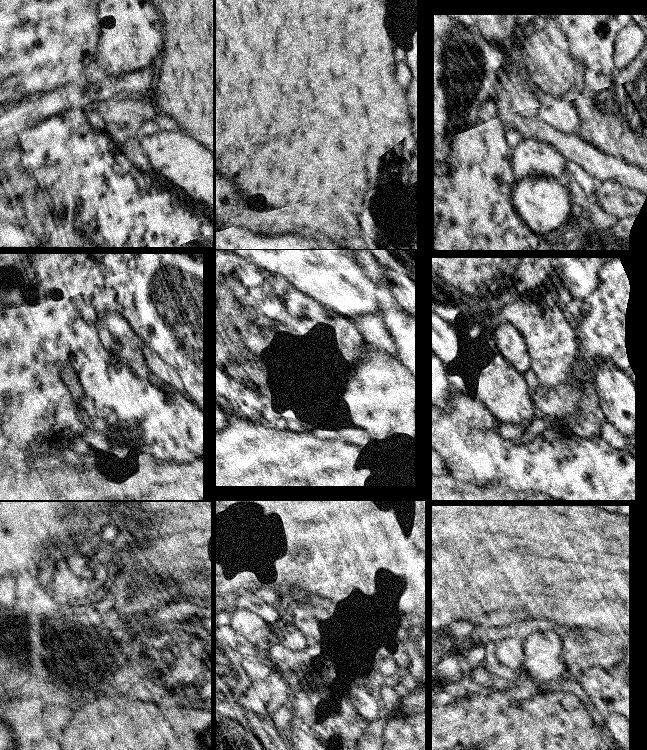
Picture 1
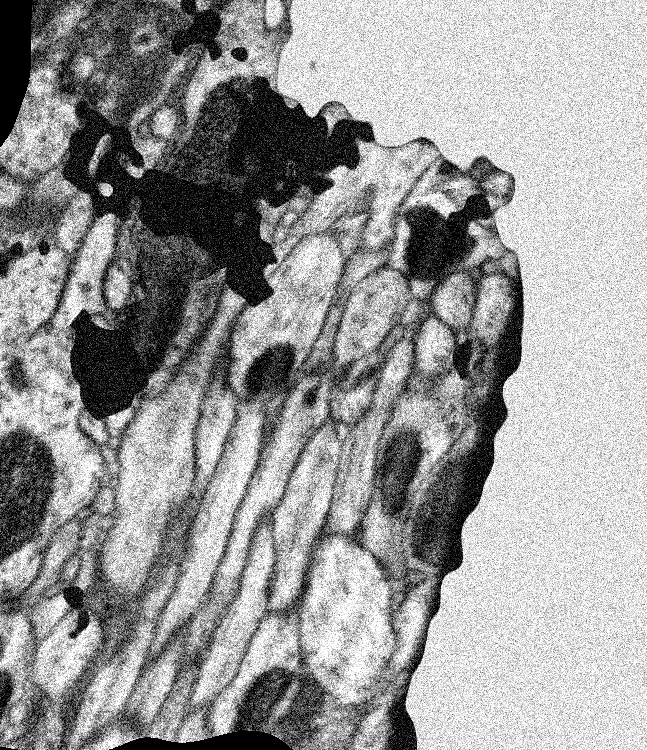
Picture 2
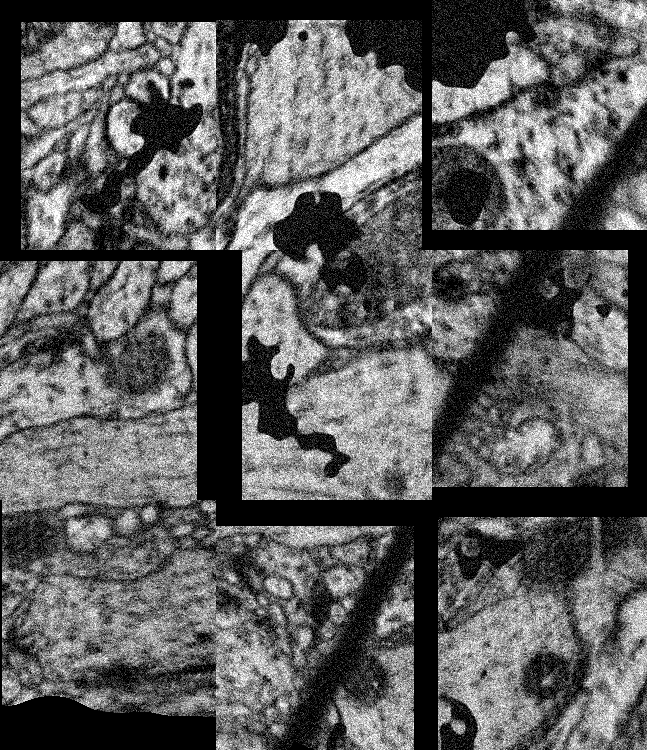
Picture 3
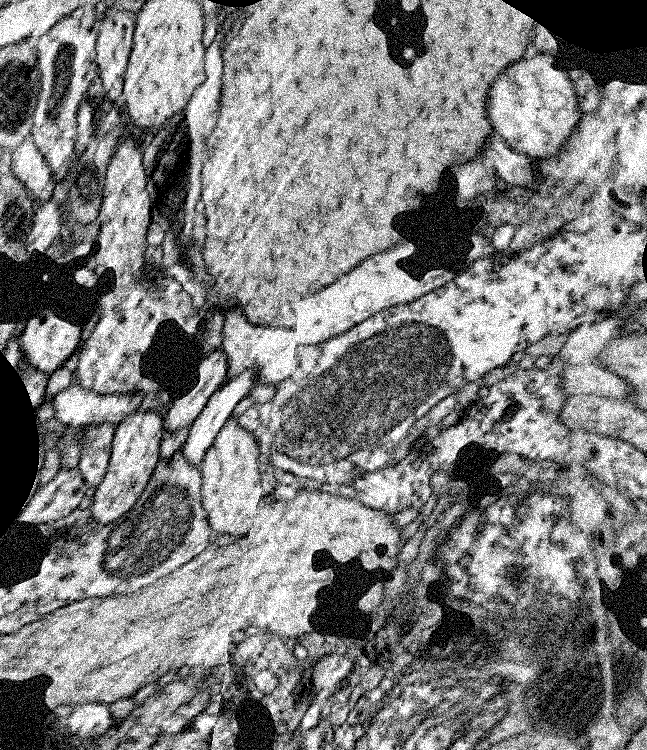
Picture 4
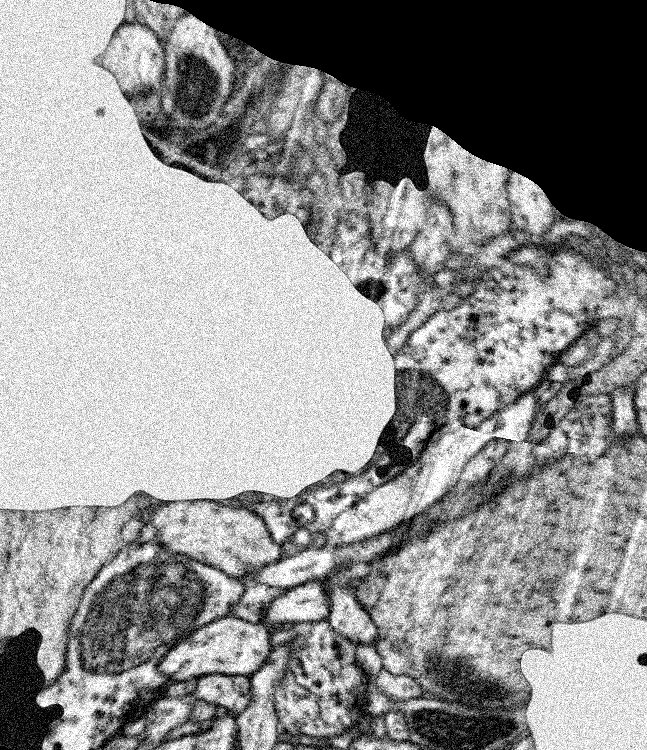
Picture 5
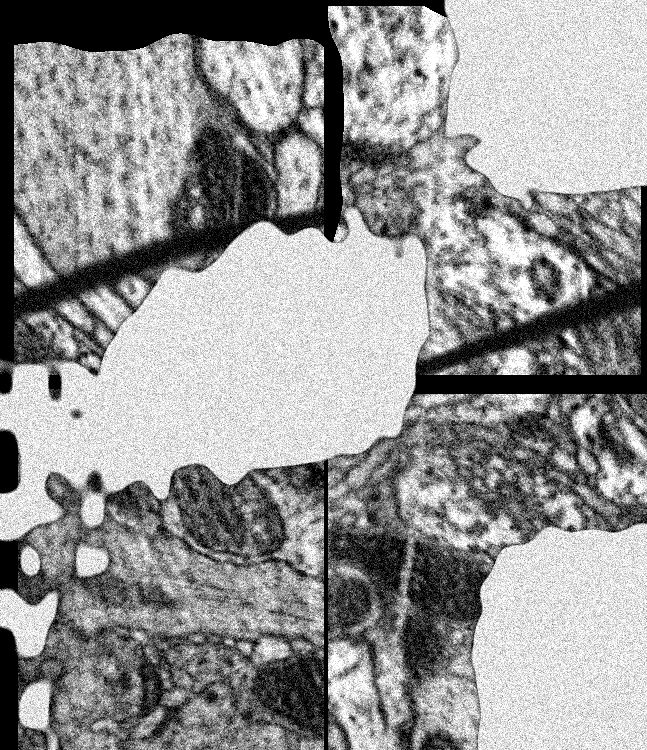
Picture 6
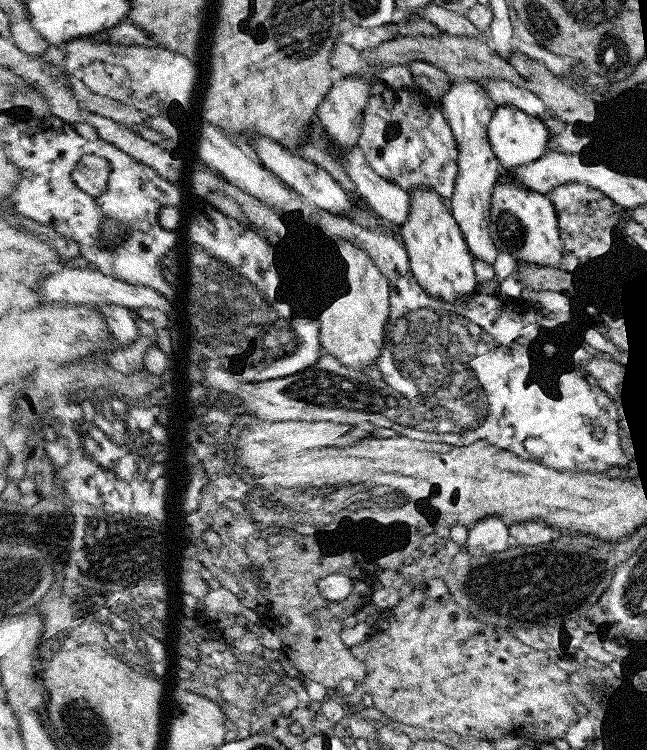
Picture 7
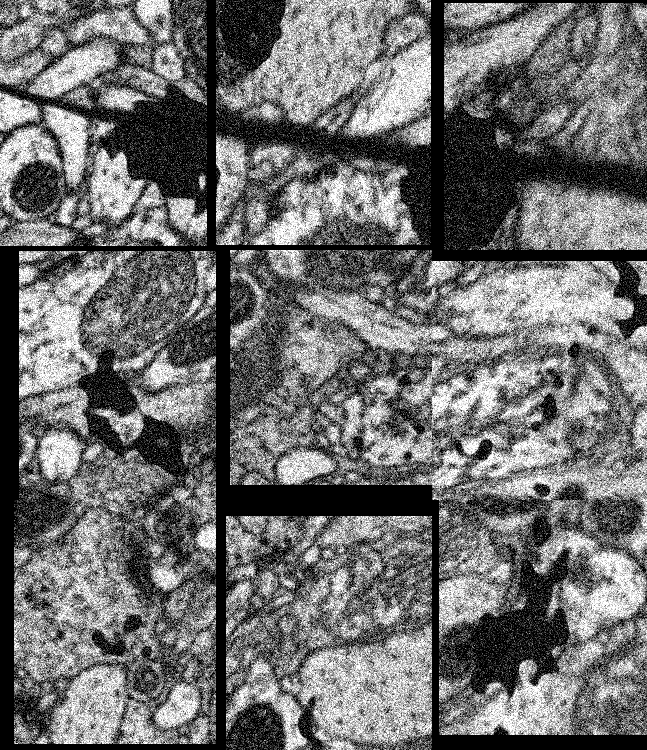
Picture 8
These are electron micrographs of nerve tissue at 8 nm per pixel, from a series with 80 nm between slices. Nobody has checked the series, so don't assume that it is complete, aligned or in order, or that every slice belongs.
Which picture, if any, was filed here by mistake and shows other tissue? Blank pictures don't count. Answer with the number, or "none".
2

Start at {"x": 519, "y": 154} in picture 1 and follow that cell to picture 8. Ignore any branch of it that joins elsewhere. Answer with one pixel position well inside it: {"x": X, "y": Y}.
{"x": 67, "y": 118}

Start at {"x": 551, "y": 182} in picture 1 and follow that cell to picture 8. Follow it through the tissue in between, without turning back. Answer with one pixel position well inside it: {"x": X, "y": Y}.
{"x": 0, "y": 105}

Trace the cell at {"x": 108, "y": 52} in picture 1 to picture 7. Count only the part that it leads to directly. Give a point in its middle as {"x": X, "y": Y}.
{"x": 66, "y": 0}

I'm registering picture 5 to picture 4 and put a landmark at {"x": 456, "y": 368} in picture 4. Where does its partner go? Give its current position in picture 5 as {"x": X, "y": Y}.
{"x": 413, "y": 366}

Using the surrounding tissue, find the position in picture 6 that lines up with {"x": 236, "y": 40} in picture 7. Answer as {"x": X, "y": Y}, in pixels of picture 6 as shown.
{"x": 128, "y": 218}

